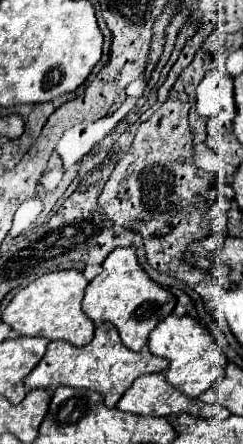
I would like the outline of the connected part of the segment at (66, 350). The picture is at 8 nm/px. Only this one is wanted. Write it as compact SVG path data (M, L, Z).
M103 322L97 326L93 340L87 346L73 346L67 340L55 340L49 342L45 356L41 362L35 366L33 372L25 378L25 388L35 390L35 388L45 388L45 390L55 390L59 386L77 386L77 388L89 388L105 398L105 406L115 408L121 396L131 388L131 384L143 376L143 374L153 374L153 372L163 372L169 368L169 360L151 354L149 350L145 352L133 352L129 350L121 338L119 332L113 324Z

